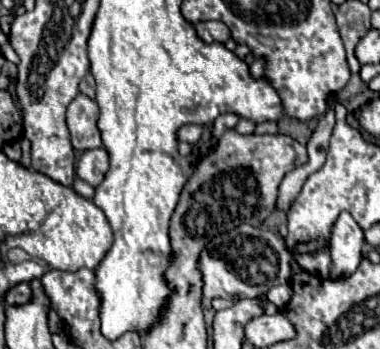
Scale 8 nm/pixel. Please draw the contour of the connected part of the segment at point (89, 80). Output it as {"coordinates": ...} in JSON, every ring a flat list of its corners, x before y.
{"coordinates":[[87,73,83,79,81,79,81,83,79,83,79,91,83,93,83,95,87,95,87,97,95,97,95,79,93,79,93,75,91,73]]}

